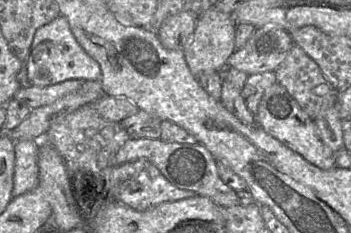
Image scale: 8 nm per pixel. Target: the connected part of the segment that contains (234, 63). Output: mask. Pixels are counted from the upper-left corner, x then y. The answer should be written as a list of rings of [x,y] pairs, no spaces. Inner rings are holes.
[[[276,25],[256,28],[246,44],[228,59],[227,67],[246,74],[271,72],[283,62],[294,42],[291,34]]]

